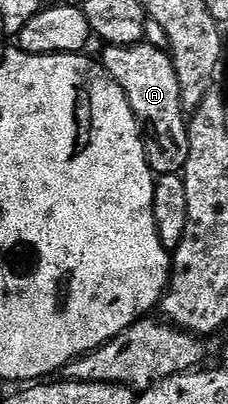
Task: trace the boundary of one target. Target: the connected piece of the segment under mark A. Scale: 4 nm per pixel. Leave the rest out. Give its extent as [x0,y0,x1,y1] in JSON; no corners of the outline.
[100,43,188,174]

